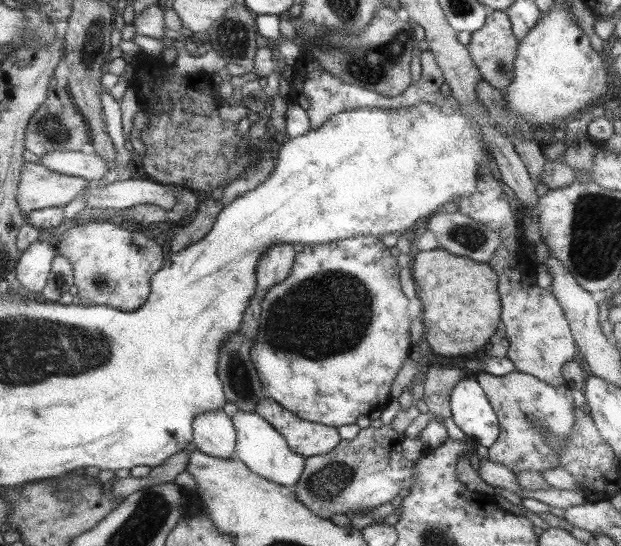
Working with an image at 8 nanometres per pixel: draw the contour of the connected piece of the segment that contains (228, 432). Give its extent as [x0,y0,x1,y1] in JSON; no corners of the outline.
[193,410,237,458]

